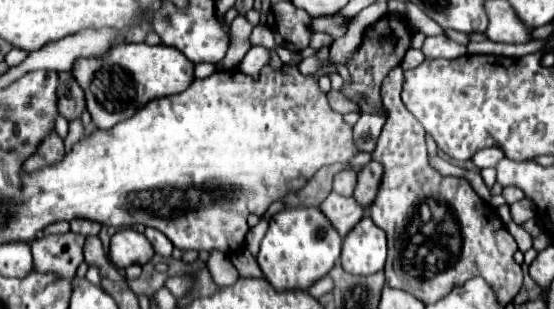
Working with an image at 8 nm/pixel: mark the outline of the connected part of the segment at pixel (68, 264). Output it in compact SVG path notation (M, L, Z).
M74 232L34 240L30 244L34 256L34 272L56 274L72 282L78 264L84 260L82 256L84 240L86 240L84 236L78 236Z

